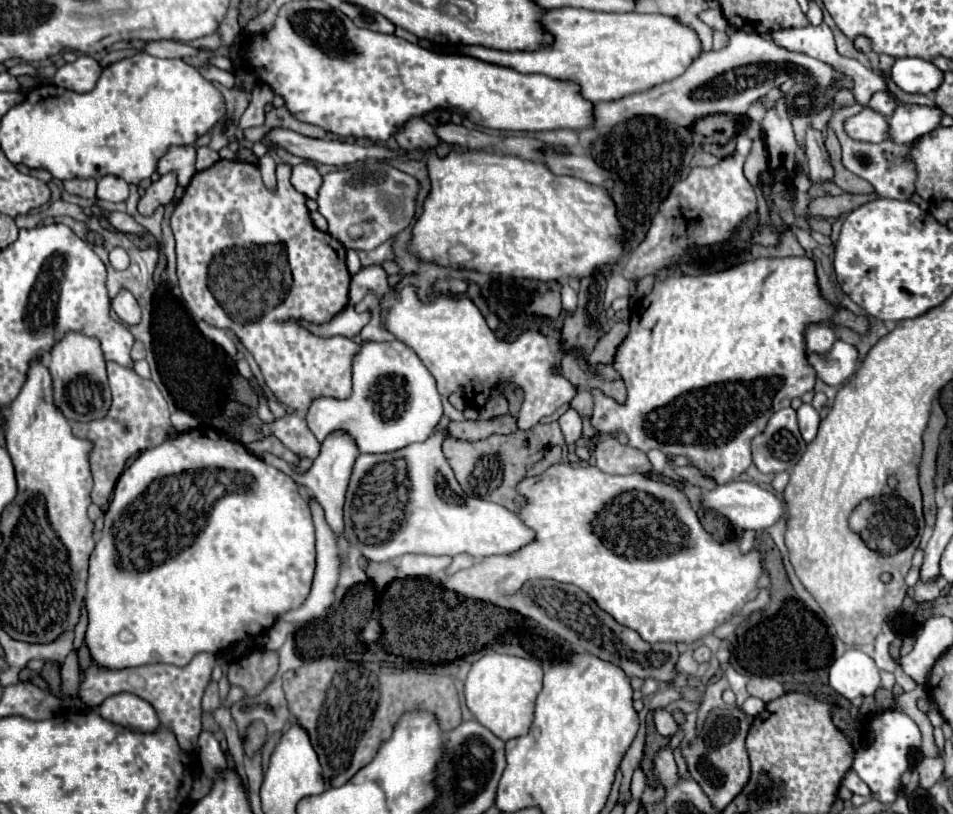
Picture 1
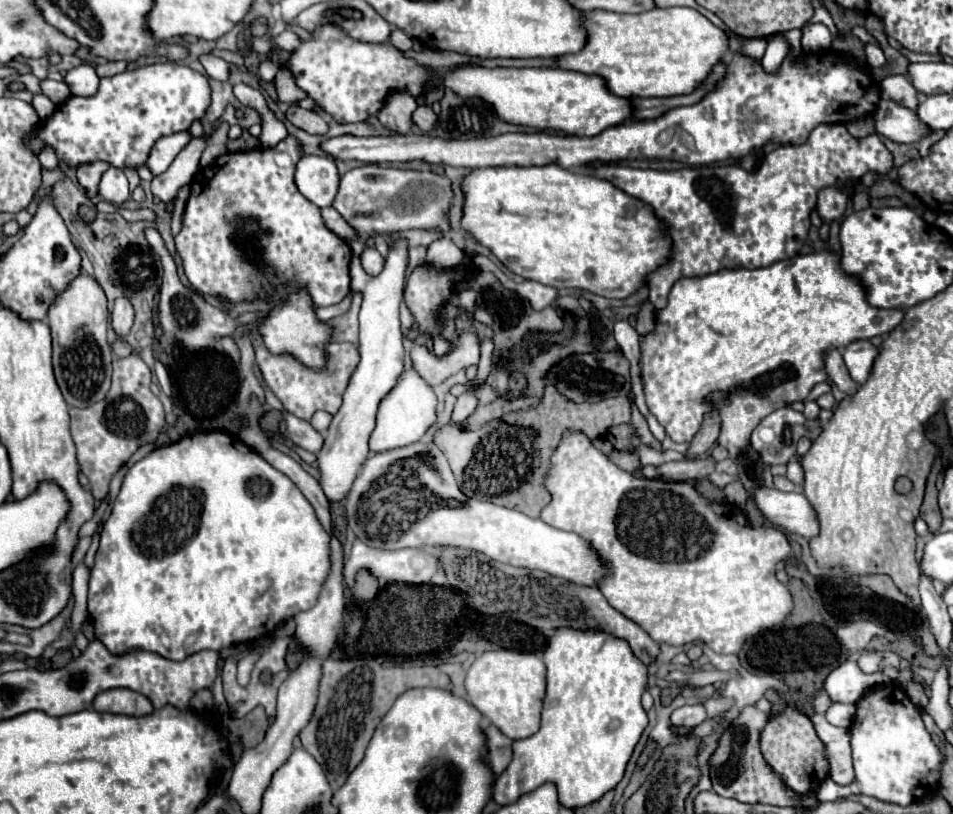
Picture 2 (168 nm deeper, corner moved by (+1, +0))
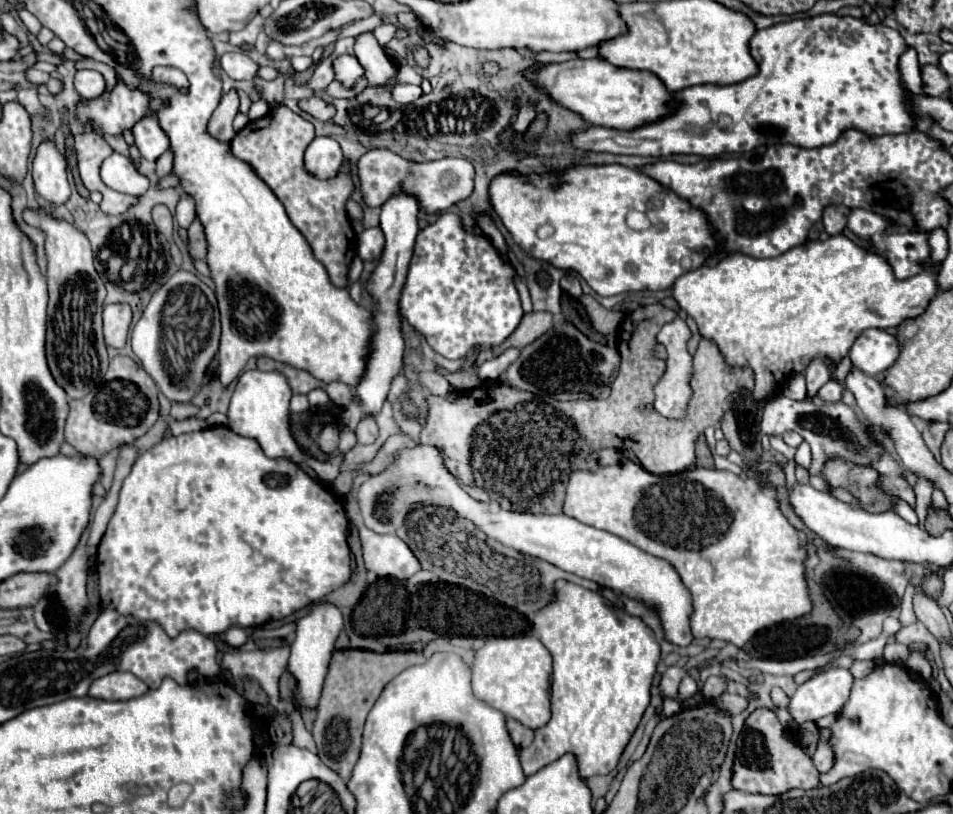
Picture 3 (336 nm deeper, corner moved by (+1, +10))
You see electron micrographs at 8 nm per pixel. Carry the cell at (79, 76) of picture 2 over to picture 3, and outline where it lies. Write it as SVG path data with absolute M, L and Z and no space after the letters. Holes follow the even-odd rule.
M81 69L75 75L75 89L85 99L95 99L105 91L105 79L101 73L91 69Z

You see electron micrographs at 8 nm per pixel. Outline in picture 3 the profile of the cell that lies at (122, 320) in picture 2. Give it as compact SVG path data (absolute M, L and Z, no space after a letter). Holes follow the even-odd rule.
M111 303L103 309L103 333L109 347L123 347L131 327L131 307L127 303Z

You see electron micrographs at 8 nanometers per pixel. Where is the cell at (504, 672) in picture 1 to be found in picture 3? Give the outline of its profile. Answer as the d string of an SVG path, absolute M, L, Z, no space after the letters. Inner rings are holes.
M533 635L491 639L479 651L471 665L473 693L477 699L499 709L503 715L517 719L529 729L539 729L551 717L549 687L551 687L551 655L547 647Z

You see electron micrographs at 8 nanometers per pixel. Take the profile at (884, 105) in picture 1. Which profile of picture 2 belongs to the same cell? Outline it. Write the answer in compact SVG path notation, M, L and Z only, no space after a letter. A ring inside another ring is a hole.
M889 75L881 81L881 99L893 99L909 109L919 105L919 91L903 75Z

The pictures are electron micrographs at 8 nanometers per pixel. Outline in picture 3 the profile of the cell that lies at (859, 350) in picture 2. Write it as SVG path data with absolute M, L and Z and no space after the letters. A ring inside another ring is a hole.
M865 329L849 351L851 365L867 375L883 373L899 357L897 339L883 329Z

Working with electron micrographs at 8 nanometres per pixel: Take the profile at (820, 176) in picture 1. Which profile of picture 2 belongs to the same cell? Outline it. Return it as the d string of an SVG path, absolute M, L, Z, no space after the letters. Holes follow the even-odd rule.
M827 187L819 193L817 213L825 223L833 223L845 215L847 209L847 193L839 187Z

